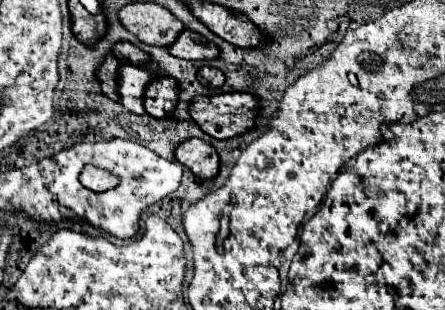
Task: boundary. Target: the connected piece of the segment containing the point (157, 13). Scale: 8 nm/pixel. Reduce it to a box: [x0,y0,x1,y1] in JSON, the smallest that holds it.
[119,3,185,47]

